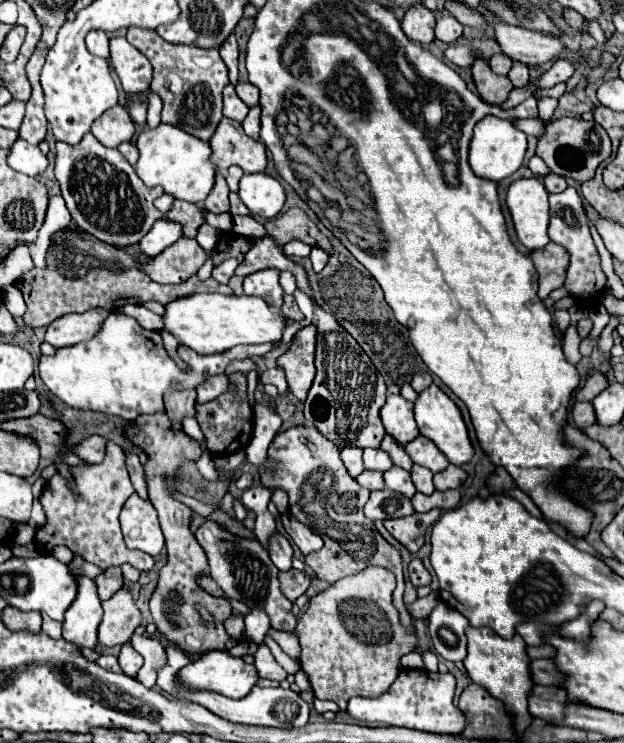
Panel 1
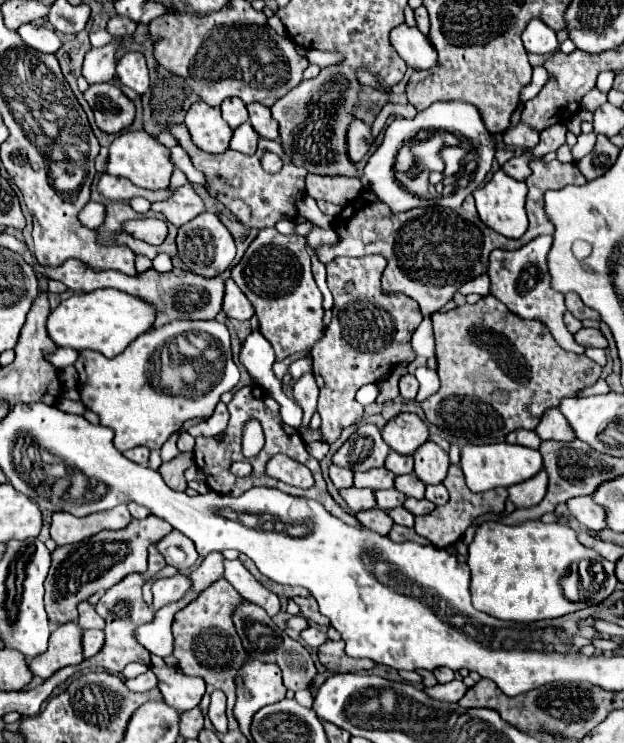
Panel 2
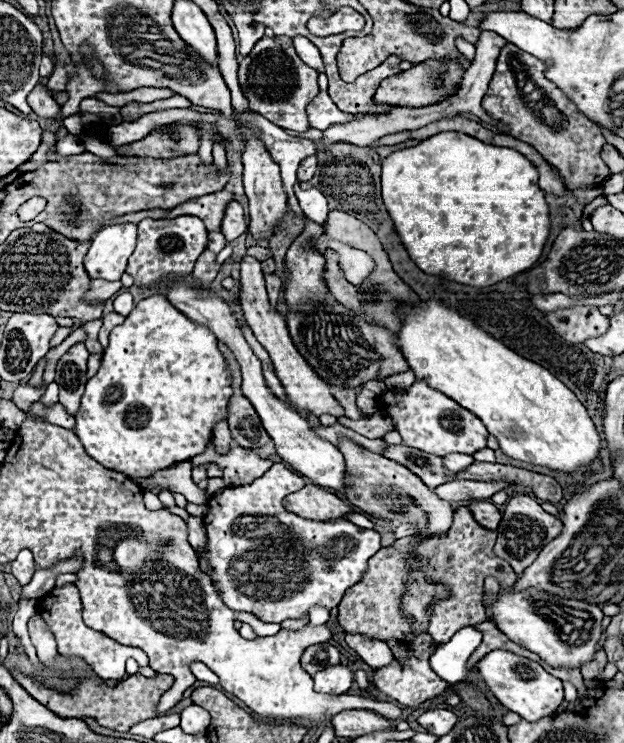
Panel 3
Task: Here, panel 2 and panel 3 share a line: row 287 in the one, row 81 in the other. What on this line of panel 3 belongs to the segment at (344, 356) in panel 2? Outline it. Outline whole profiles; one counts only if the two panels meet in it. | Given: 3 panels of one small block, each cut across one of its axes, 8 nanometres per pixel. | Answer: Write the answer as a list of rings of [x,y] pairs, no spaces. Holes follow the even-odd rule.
[[[318,48],[326,66],[326,76],[328,76],[328,94],[332,96],[334,104],[342,110],[342,112],[364,112],[364,114],[378,114],[384,112],[382,106],[372,104],[372,96],[378,88],[378,84],[400,72],[398,64],[400,58],[390,56],[386,58],[382,64],[378,64],[374,70],[362,74],[360,78],[356,78],[354,82],[344,82],[338,76],[338,68],[336,68],[336,48]]]

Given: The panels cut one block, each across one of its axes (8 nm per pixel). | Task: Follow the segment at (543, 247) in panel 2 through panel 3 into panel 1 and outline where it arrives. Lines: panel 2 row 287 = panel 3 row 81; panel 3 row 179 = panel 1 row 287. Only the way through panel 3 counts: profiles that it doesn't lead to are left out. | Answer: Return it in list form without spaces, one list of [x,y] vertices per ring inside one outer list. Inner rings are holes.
[[[568,186],[560,194],[550,194],[550,226],[548,226],[548,236],[552,242],[560,244],[568,254],[570,254],[570,264],[566,270],[566,282],[564,288],[580,302],[592,300],[594,298],[594,288],[596,288],[596,300],[602,296],[606,290],[606,274],[600,266],[600,254],[596,250],[596,244],[590,234],[588,226],[588,216],[582,206],[582,198],[578,196],[576,188]]]

